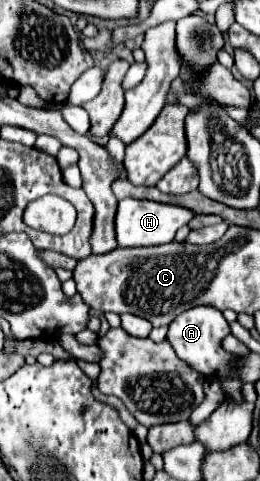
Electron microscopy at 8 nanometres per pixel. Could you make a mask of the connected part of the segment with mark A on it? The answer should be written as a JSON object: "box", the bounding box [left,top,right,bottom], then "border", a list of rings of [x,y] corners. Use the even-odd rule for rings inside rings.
{"box":[167,306,243,400],"border":[[[195,306],[189,308],[185,312],[181,312],[171,324],[169,324],[169,332],[167,332],[167,340],[171,342],[173,350],[177,352],[177,356],[181,360],[185,360],[191,368],[195,368],[201,376],[205,378],[217,378],[223,386],[223,392],[227,398],[233,400],[243,400],[241,396],[241,382],[239,380],[229,380],[229,364],[235,358],[233,354],[225,352],[221,348],[221,340],[229,334],[229,324],[223,318],[223,314],[213,308],[213,306]]]}

